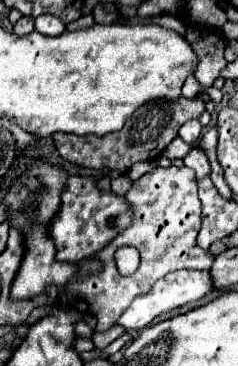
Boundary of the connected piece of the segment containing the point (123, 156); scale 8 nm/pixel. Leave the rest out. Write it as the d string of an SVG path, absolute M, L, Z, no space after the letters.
M181 97L177 103L159 99L159 101L147 103L141 109L137 109L121 131L109 133L103 137L97 137L97 135L81 137L81 135L73 135L73 133L55 133L53 137L55 137L59 155L71 163L91 167L91 169L111 167L121 173L127 173L127 169L137 161L157 159L163 153L163 149L177 137L179 127L183 123L187 123L189 119L199 119L199 115L203 111L205 111L205 101L201 97L191 97L191 99Z

